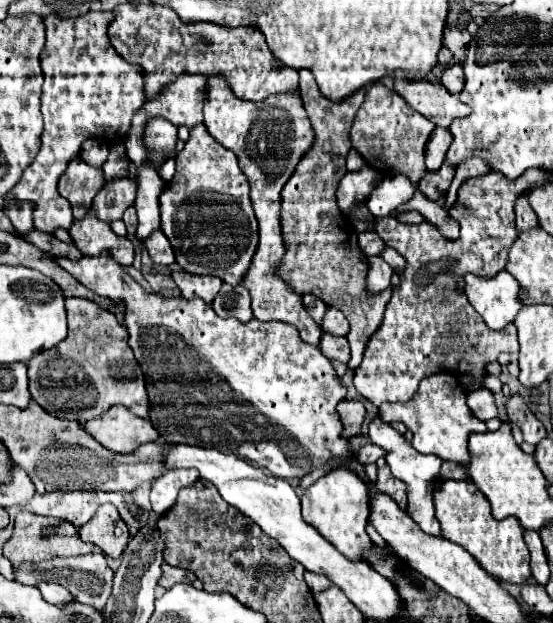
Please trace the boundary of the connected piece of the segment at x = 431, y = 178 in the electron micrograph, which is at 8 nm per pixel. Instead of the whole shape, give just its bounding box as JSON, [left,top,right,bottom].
[418,163,456,201]

